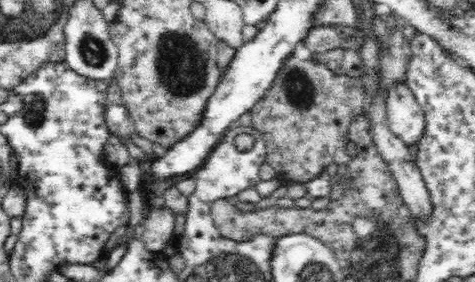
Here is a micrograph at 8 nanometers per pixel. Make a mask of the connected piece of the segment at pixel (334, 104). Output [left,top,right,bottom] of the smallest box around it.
[251,57,365,184]

